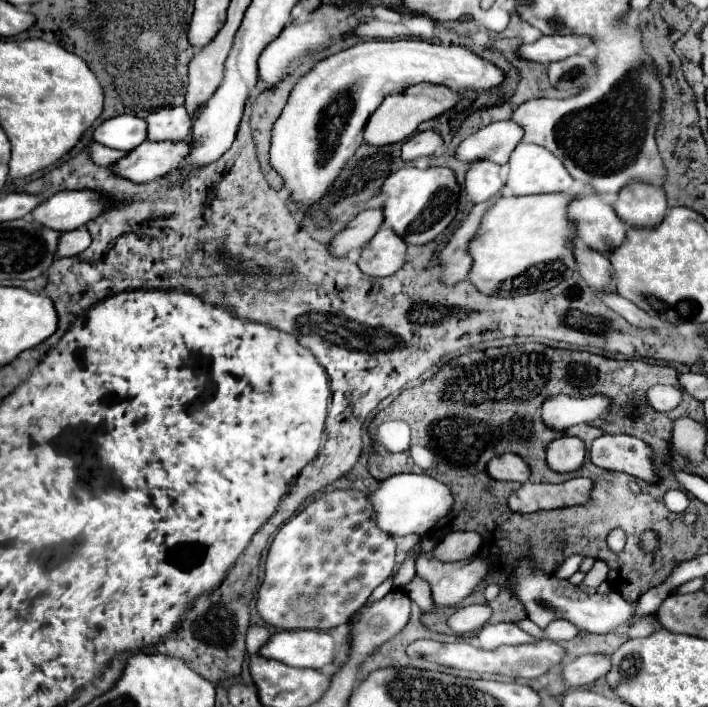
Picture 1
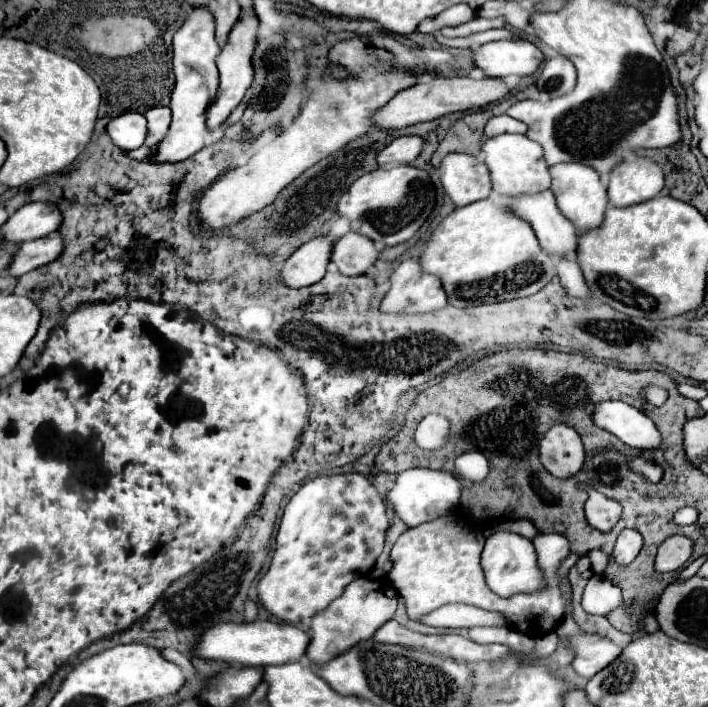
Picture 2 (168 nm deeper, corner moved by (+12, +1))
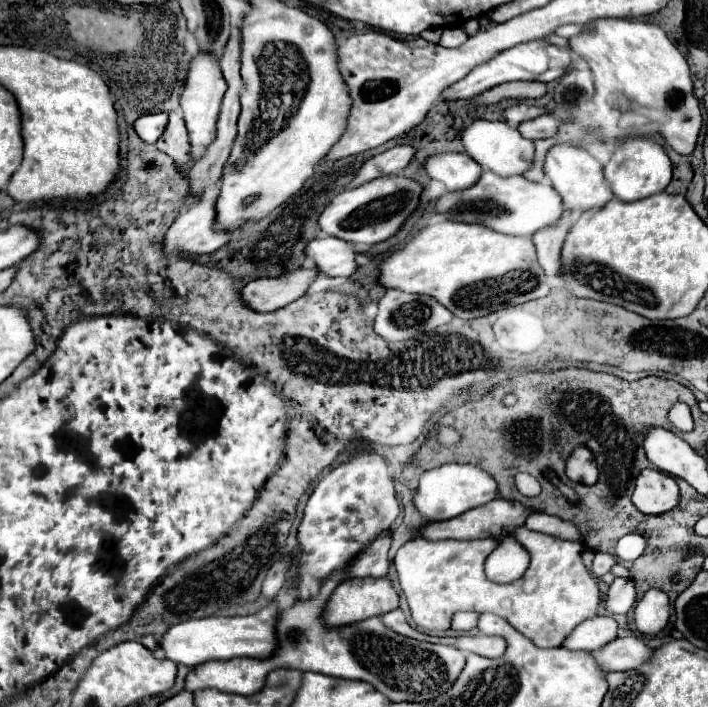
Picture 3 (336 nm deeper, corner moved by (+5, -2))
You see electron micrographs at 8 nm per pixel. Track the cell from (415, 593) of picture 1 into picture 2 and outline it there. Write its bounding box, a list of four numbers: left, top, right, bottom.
[424,605,506,627]

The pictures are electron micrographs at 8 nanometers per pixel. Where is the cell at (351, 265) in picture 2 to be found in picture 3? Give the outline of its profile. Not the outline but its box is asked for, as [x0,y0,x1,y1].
[305,236,359,278]

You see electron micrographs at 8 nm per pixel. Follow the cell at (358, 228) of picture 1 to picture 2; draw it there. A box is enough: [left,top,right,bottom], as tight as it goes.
[280,237,332,289]

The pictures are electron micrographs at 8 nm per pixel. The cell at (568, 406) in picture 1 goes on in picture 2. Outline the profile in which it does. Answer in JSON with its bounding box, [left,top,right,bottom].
[592,401,662,449]

